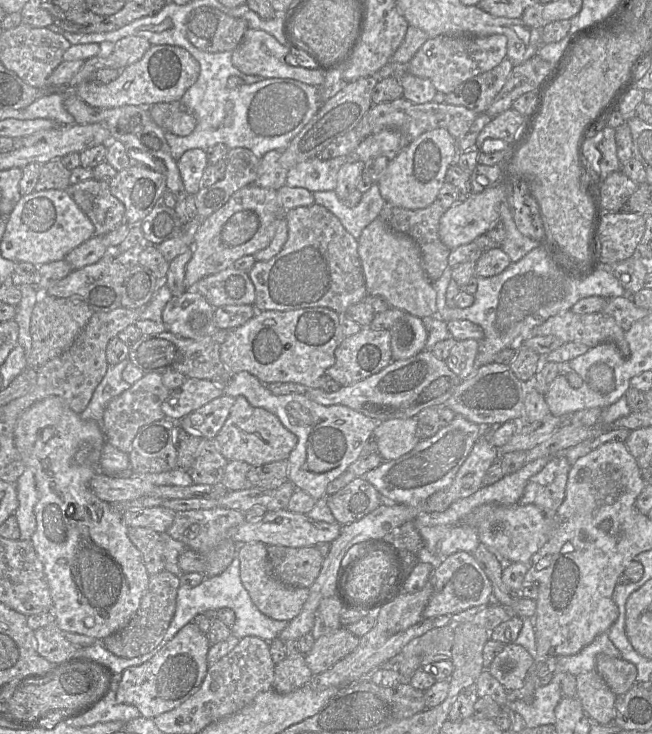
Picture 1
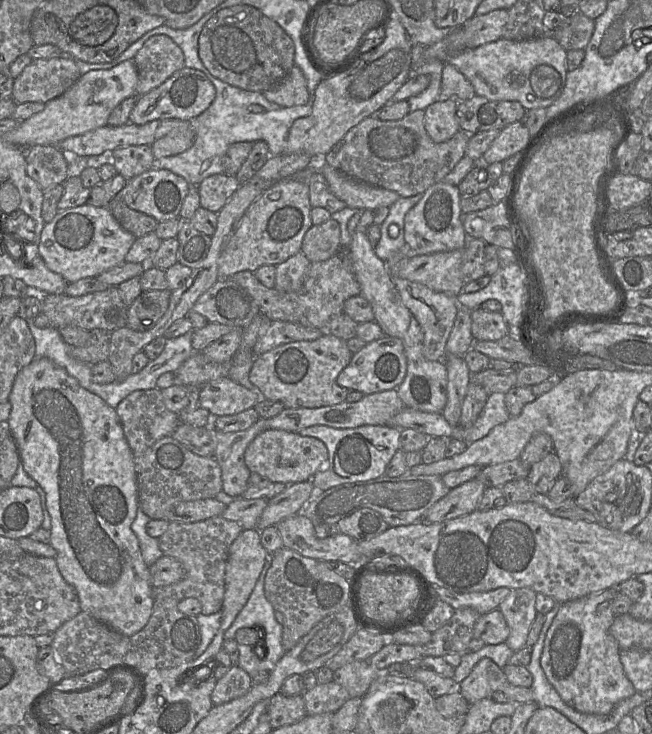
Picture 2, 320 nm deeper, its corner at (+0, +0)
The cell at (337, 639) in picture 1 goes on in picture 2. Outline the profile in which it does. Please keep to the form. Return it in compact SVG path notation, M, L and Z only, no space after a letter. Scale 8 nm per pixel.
M335 681L317 684L305 690L302 697L309 715L334 714L350 698L347 690Z

